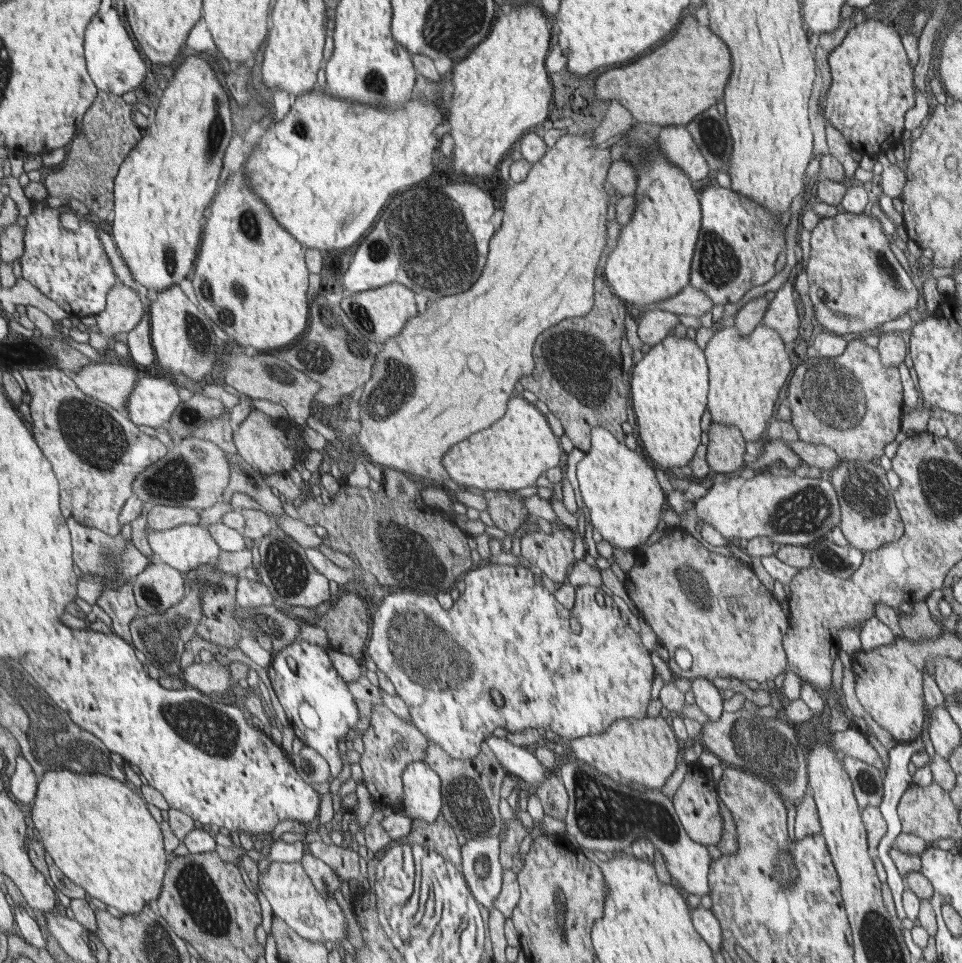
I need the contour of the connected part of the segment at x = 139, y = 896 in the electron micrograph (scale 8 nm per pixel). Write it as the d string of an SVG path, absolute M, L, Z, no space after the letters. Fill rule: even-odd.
M70 768L49 770L38 781L35 801L31 805L36 838L58 869L90 897L124 914L136 914L146 905L153 905L163 893L164 872L167 872L170 857L164 856L161 824L152 818L146 802L126 784L102 773L75 773Z

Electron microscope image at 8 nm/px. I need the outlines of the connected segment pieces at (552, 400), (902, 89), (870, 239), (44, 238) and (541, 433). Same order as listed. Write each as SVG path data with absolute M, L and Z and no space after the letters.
M600 276L596 277L595 295L595 309L590 314L567 318L559 322L560 328L554 325L552 330L540 334L534 354L535 371L520 380L521 389L530 390L544 402L563 424L566 436L584 452L591 449L591 434L595 429L607 428L620 442L631 431L627 425L631 391L624 384L624 320L628 310Z
M860 19L857 21L857 25L847 32L842 42L829 54L828 62L831 70L831 85L829 86L829 90L825 92L825 102L822 104L824 109L823 117L846 138L852 150L856 150L858 154L868 154L872 157L876 157L890 149L899 149L901 147L901 135L904 132L904 114L906 114L910 108L914 108L914 104L916 104L916 98L914 97L914 68L910 64L906 49L903 47L901 33L896 29L897 25L887 26L879 20Z
M863 212L837 213L833 217L817 220L810 231L811 249L806 273L817 329L840 336L862 333L878 330L884 322L896 320L908 312L914 314L917 302L920 300L920 292L914 287L911 277L892 253L891 237L884 233L879 219Z
M45 199L32 200L23 240L22 277L70 316L79 319L102 313L107 306L108 293L120 279L90 222L79 216L80 227L73 231L61 225L60 214L66 210L69 210L66 205L52 208Z
M512 398L512 404L507 406L508 414L496 422L496 426L490 426L488 430L482 430L480 434L472 434L466 440L458 442L447 452L443 458L443 466L451 479L462 487L476 487L482 490L518 490L531 487L536 478L540 478L546 470L558 467L562 458L562 448L558 437L552 434L546 418L542 412L534 408L534 404L526 402L524 398Z

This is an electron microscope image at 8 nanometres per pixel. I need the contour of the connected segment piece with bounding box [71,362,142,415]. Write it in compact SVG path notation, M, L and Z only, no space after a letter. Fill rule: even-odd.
M92 364L84 366L71 378L79 385L80 390L91 398L99 399L114 407L119 414L128 414L128 398L134 385L140 380L141 368L135 364Z

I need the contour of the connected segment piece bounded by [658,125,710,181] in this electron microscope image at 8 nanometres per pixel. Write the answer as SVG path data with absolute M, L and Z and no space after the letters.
M685 125L662 126L659 146L675 166L679 166L693 181L706 178L710 165L699 145Z

